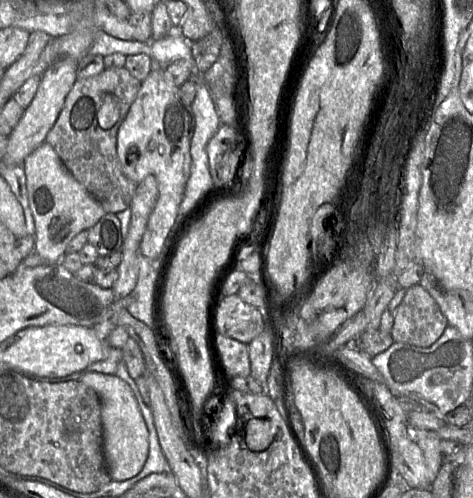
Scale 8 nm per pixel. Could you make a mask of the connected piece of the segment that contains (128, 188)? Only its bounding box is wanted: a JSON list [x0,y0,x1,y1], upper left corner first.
[45,67,141,214]

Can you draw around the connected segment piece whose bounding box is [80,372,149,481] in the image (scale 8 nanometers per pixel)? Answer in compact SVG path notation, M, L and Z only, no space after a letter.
M87 372L81 379L100 397L103 427L103 452L114 481L125 481L135 477L142 470L149 452L149 433L130 386L112 374Z

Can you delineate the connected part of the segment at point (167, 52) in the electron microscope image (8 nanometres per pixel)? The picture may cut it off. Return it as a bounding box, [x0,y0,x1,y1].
[150,29,194,66]

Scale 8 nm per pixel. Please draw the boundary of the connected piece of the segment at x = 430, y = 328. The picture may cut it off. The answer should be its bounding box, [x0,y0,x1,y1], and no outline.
[394,283,449,347]

